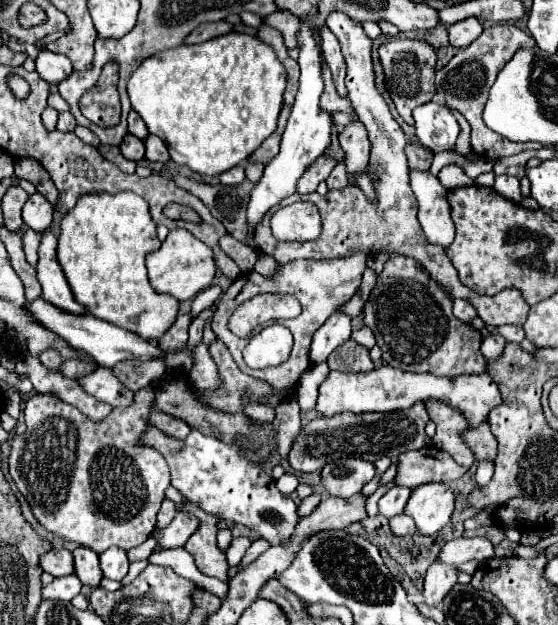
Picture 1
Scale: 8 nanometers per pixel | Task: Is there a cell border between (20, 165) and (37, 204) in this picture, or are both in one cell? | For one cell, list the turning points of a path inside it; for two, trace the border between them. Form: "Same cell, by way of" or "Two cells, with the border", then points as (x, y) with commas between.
Two cells, with the border (37, 192), (41, 193), (42, 195), (44, 195), (44, 197), (48, 198), (48, 201), (51, 201), (53, 204), (55, 204)

